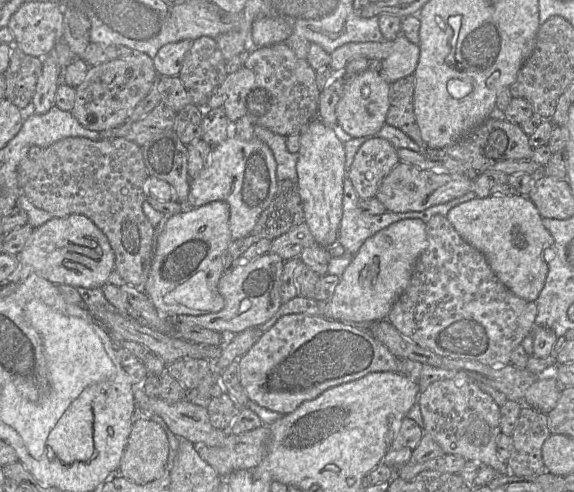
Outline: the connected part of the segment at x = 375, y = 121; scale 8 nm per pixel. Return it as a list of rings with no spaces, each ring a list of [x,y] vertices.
[[[367,69],[364,72],[344,81],[343,95],[336,107],[338,131],[344,137],[372,137],[375,136],[386,123],[390,106],[389,84],[380,72]]]

